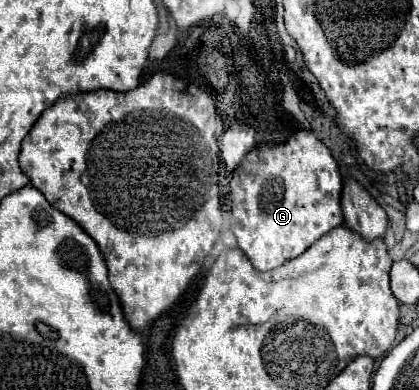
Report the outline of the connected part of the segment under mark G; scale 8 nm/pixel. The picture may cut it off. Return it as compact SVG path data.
M298 131L286 143L280 145L258 145L252 149L240 167L232 173L230 181L230 231L238 239L238 247L250 259L258 271L270 271L280 267L284 261L302 255L322 235L344 223L342 207L342 175L340 167L322 141L312 131Z

